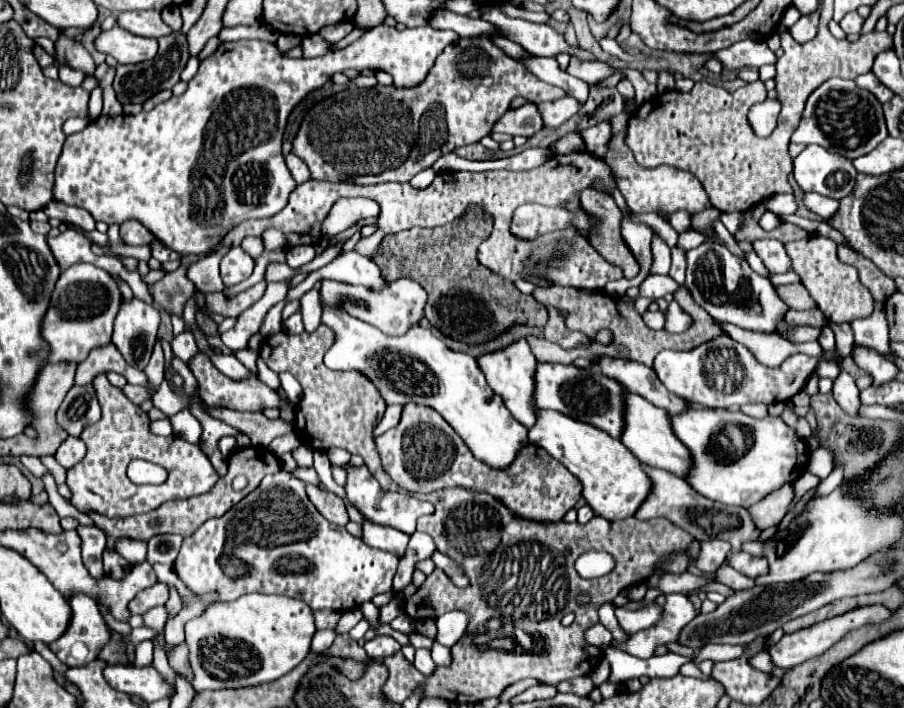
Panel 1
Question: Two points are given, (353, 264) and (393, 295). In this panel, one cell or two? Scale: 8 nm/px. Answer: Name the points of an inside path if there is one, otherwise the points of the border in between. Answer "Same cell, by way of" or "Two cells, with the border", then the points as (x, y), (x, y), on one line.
Two cells, with the border (322, 280), (328, 279), (338, 281), (339, 283), (353, 284), (369, 288), (371, 291), (382, 291), (382, 288), (386, 288), (390, 282)

